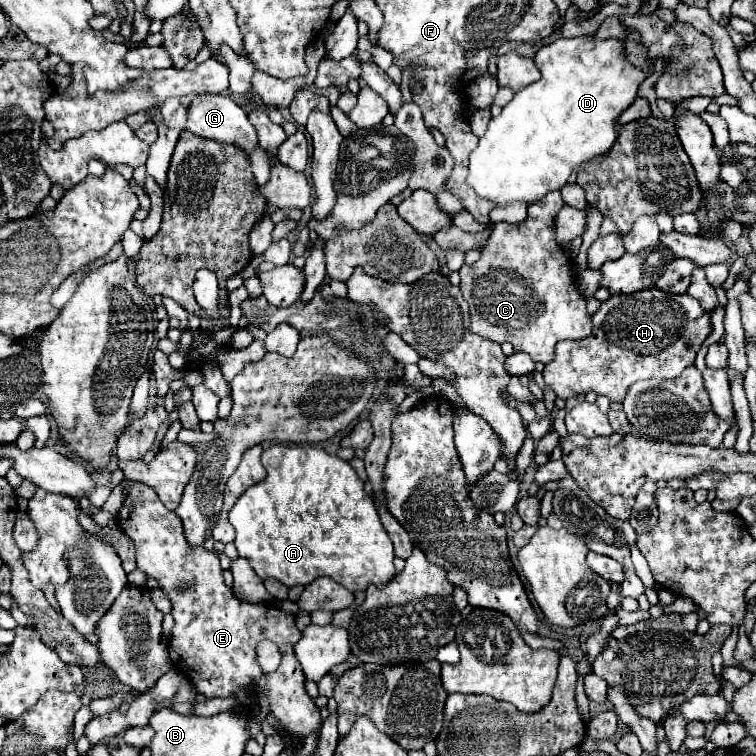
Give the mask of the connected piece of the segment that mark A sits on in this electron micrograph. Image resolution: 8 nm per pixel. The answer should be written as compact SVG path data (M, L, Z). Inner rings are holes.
M273 445L263 451L261 463L267 469L267 477L249 487L229 511L229 521L237 533L235 547L239 557L249 559L253 571L261 579L273 577L293 587L309 585L317 577L327 575L351 593L365 591L369 583L383 587L393 581L397 575L393 565L393 543L379 521L373 499L363 489L363 481L347 461L313 445Z

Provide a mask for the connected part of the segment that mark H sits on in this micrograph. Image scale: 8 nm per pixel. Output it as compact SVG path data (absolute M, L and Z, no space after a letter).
M657 287L643 289L629 295L611 295L601 303L599 311L593 315L593 333L579 341L559 341L555 347L555 359L545 365L543 381L555 391L559 399L567 399L573 393L587 393L589 389L597 395L609 397L609 401L623 401L627 389L639 379L673 379L679 377L685 367L693 365L699 345L711 333L711 317L701 309L699 301L691 295L665 293Z

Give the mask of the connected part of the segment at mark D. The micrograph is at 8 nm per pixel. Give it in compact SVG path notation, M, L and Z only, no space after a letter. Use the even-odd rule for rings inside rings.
M559 39L535 53L535 65L543 73L541 79L515 93L511 103L503 107L503 113L489 121L477 149L473 149L469 155L467 183L479 197L493 201L497 207L505 207L515 201L523 201L527 205L539 201L549 191L561 189L579 163L599 153L607 153L615 143L613 119L635 101L637 89L647 77L625 59L625 51L615 39Z

